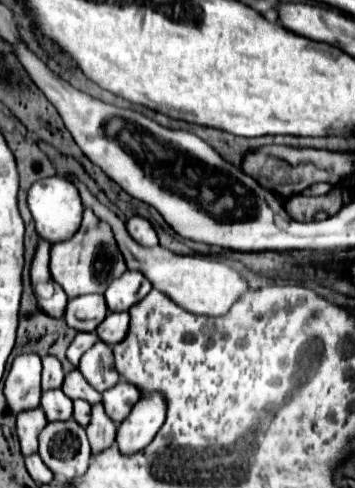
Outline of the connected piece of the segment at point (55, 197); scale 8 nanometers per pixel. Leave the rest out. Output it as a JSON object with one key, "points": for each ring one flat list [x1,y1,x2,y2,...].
{"points":[[54,175,50,179,38,179,38,183,34,183,28,191,28,209,32,213,38,235,50,243,72,237,74,231,78,231,80,227,80,219,82,219,80,193,74,187,74,183,64,177]]}

